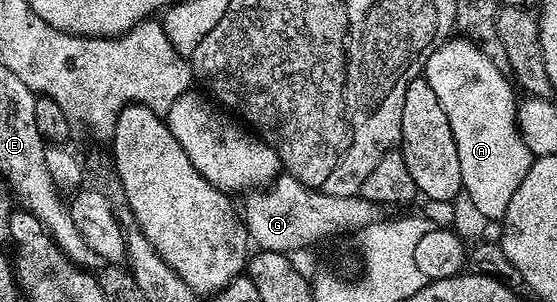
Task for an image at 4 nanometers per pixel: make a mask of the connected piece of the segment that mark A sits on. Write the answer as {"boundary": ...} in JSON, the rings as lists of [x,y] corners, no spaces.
{"boundary":[[[464,36],[450,37],[443,43],[427,60],[423,77],[443,104],[443,112],[447,112],[447,124],[451,124],[451,136],[455,136],[459,152],[463,191],[489,220],[504,218],[515,188],[523,184],[535,157],[517,128],[519,98],[513,95],[514,83]]]}

